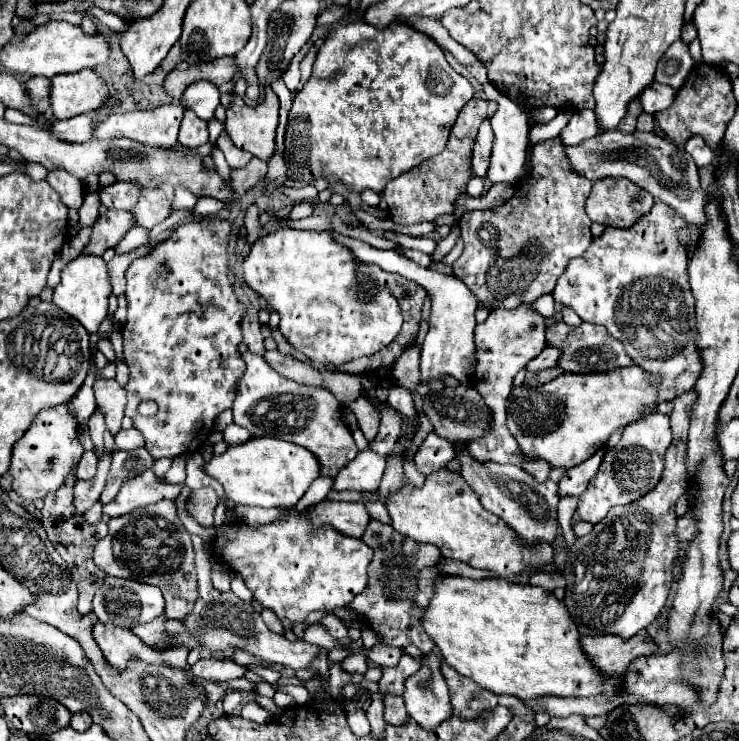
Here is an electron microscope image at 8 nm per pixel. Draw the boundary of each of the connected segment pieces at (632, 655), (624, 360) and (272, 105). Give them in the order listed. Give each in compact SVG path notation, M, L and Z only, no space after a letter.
M645 631L637 633L629 641L623 641L615 635L601 635L581 637L579 643L593 667L597 667L597 671L603 675L621 675L633 659L653 655L655 651Z
M563 321L553 323L547 329L547 343L553 347L559 347L563 351L559 365L567 373L599 373L599 371L613 371L631 365L633 361L625 355L623 345L605 331L601 325L591 325L591 323L581 323L579 327L569 327Z
M265 89L265 101L261 105L247 105L245 101L237 99L229 105L227 109L227 119L225 119L225 131L229 133L231 141L239 147L249 151L251 155L269 161L275 153L275 129L279 123L279 99L271 89Z

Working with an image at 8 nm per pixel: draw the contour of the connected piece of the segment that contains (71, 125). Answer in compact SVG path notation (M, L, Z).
M77 115L65 121L55 119L49 127L49 133L61 141L83 143L91 139L91 129L93 129L93 119L89 115Z

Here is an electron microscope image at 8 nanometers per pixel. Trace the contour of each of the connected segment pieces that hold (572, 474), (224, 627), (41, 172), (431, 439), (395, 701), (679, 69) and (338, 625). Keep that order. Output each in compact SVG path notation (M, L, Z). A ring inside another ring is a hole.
M601 447L601 451L597 451L591 459L569 469L565 477L559 481L559 493L561 495L581 495L589 487L589 481L593 479L593 475L597 475L605 451L607 447Z
M191 535L193 551L195 551L195 567L197 567L197 603L193 605L193 611L189 613L189 619L185 623L177 623L177 619L165 621L165 631L169 635L169 647L185 647L195 649L201 647L203 657L213 657L217 653L223 653L227 649L243 649L263 661L273 661L287 665L291 669L305 669L315 657L319 647L305 643L305 641L287 641L283 635L277 635L267 629L261 615L255 613L255 609L247 603L243 603L233 591L219 591L213 587L209 573L211 573L211 557L205 547L205 541L199 535Z
M27 163L25 165L25 173L33 179L33 181L41 181L41 179L45 179L47 177L47 169L45 167L41 167L39 163Z
M429 433L427 439L417 449L417 453L413 455L413 463L423 475L429 475L429 473L445 467L453 459L453 453L455 453L455 449L453 449L451 441L441 439L435 433Z
M387 695L383 699L385 703L385 721L387 723L407 723L409 721L409 715L405 711L405 705L403 705L403 699L401 697L393 697L393 695Z
M677 39L659 59L659 65L655 71L655 81L669 85L673 89L679 89L683 85L685 77L689 75L691 67L693 67L693 59L689 55L689 47L681 39Z
M331 613L331 615L323 617L319 623L329 631L329 635L331 635L333 639L343 639L343 637L347 637L347 625L345 625L337 615Z

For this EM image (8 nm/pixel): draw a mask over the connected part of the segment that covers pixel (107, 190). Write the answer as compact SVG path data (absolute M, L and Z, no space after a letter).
M117 181L113 185L99 189L99 201L107 209L115 207L115 209L129 211L137 203L137 197L139 197L139 189L137 185L131 185L131 183Z

